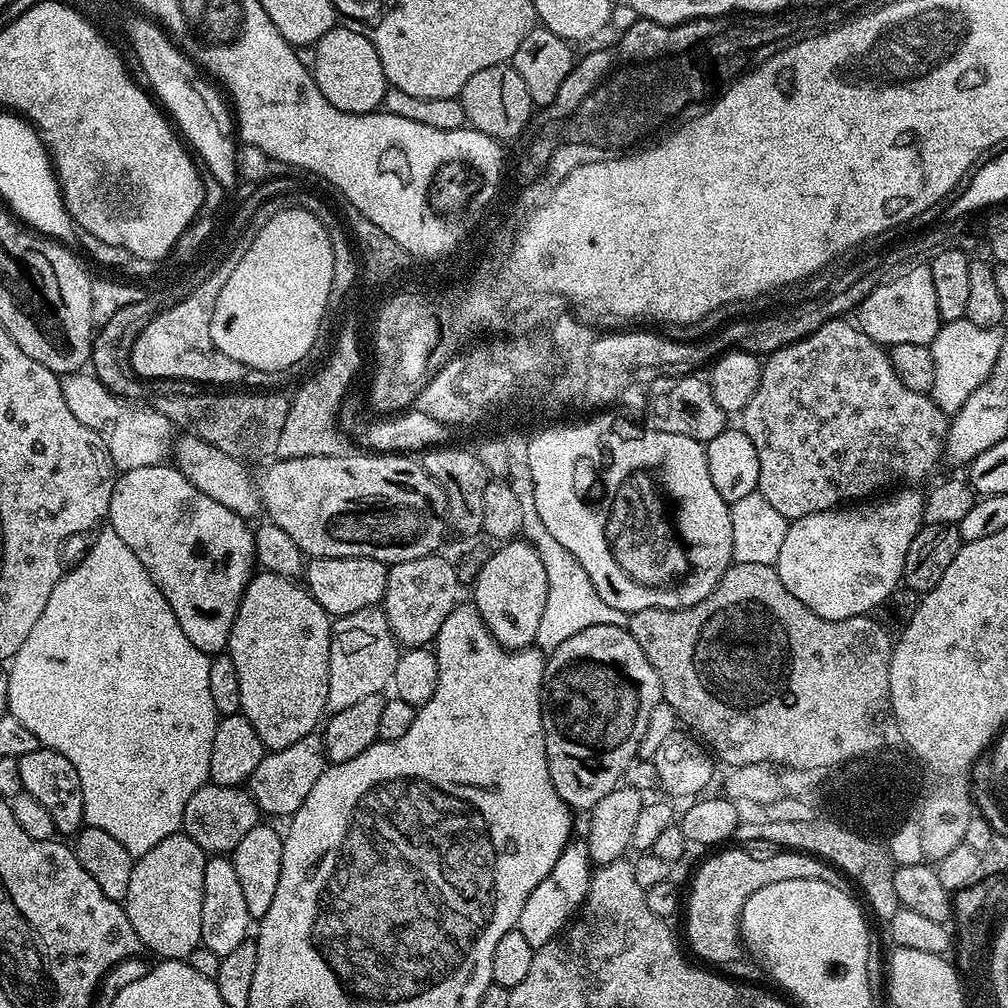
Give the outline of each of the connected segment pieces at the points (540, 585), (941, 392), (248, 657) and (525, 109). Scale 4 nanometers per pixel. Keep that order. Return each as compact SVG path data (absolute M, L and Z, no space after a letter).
M517 538L499 545L489 560L481 563L471 585L471 603L486 622L490 634L509 650L535 645L538 624L546 609L547 574L538 550L524 538Z
M966 318L955 320L949 324L941 323L938 334L931 342L934 362L934 382L931 398L943 412L954 414L986 382L988 375L994 370L994 362L998 362L998 354L1006 339L1000 328L974 326Z
M257 571L242 594L230 630L226 655L234 662L234 670L238 670L238 694L242 694L240 712L250 722L250 726L254 726L268 752L281 752L286 750L286 746L294 746L298 738L313 735L325 719L332 621L333 617L322 610L322 606L318 606L307 587L273 572Z
M511 63L478 70L478 74L462 86L458 99L462 102L467 127L476 128L497 142L514 139L527 126L528 119L534 116L530 90L526 90L526 82L522 82L518 70L514 70Z

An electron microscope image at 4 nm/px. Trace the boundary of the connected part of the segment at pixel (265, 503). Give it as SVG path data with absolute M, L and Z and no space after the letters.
M408 454L352 455L307 456L269 463L269 468L255 477L263 515L286 530L308 558L374 558L391 566L435 553L444 540L444 531L450 528L448 499L440 483L422 470L419 459Z

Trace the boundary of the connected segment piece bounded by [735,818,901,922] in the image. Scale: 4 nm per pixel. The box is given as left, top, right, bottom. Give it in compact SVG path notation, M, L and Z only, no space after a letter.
M771 818L741 822L736 828L735 839L740 840L769 840L772 846L789 852L807 852L819 859L826 861L833 868L839 868L849 881L852 880L864 891L868 899L867 907L876 911L880 922L894 918L900 903L898 894L894 894L894 861L883 847L881 849L872 840L835 824L832 820L817 818L809 822L780 822Z

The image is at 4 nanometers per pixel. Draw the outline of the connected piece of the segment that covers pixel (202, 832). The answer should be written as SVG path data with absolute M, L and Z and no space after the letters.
M209 782L203 784L198 790L194 790L190 802L186 802L182 831L185 836L188 836L194 842L198 842L198 846L202 846L204 853L228 854L228 844L237 847L238 842L242 842L242 838L246 838L246 834L250 834L250 830L254 830L254 826L261 823L261 820L262 813L259 806L254 802L251 792L240 786L234 788L222 786L220 788L216 784Z

